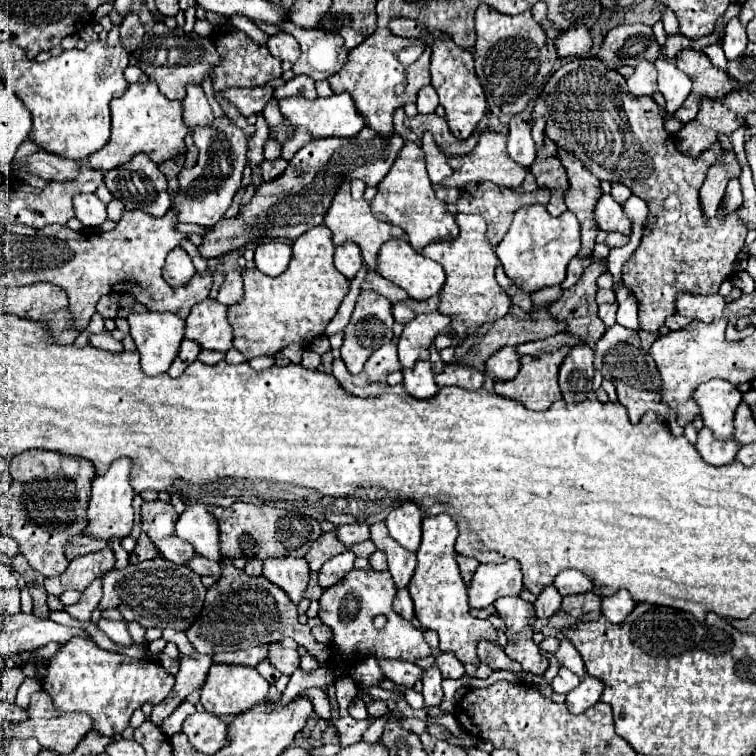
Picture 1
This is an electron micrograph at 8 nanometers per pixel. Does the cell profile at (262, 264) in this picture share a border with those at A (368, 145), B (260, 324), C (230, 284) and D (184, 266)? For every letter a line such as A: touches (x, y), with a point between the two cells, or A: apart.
A: touches (273, 238)
B: touches (283, 271)
C: apart
D: apart

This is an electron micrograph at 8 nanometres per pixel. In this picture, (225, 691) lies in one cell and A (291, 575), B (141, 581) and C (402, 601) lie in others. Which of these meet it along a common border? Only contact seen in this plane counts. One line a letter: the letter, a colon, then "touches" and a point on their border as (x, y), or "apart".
A: apart
B: apart
C: apart

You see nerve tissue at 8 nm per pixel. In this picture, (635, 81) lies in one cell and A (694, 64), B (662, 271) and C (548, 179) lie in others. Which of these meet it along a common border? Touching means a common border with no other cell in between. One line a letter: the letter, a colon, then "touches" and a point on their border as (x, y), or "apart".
A: apart
B: touches (635, 94)
C: apart

